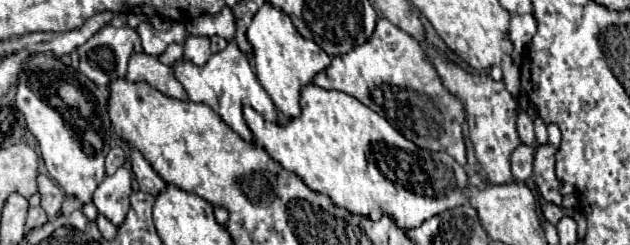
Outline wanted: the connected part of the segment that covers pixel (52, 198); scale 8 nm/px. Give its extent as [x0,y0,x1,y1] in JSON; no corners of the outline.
[38,175,64,219]

